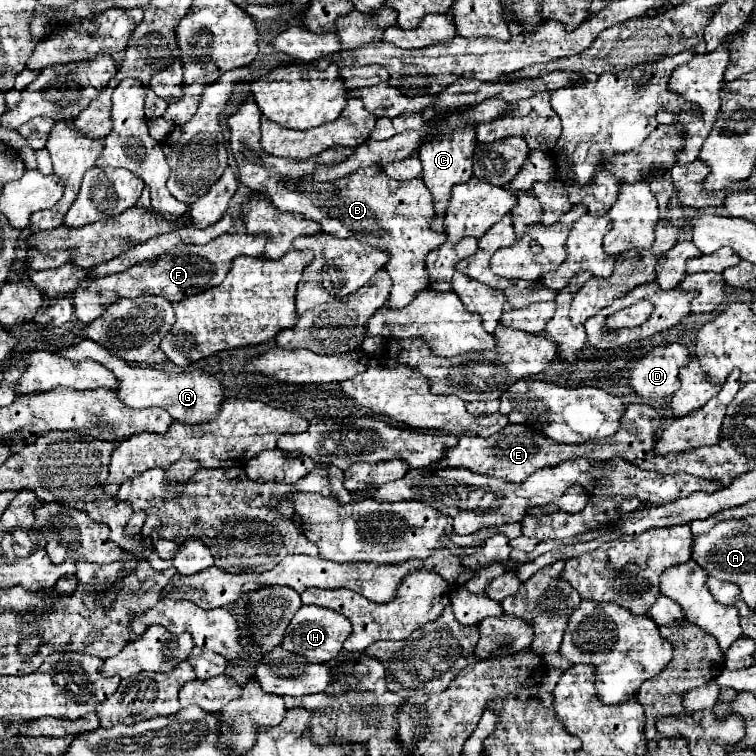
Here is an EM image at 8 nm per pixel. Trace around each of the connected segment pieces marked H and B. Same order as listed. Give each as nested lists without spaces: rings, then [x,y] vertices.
[[[303,605],[287,625],[281,647],[291,653],[303,655],[307,663],[327,663],[339,655],[343,641],[349,637],[349,633],[351,625],[345,615],[333,613],[331,609],[321,609],[317,605]]]
[[[253,99],[239,105],[239,109],[227,117],[229,129],[229,147],[233,161],[239,167],[239,181],[253,191],[265,193],[273,207],[287,213],[301,213],[313,221],[317,221],[323,233],[335,237],[357,237],[359,241],[377,245],[389,253],[389,261],[383,269],[389,273],[393,281],[393,289],[389,295],[389,307],[405,307],[413,301],[415,293],[429,287],[429,277],[425,277],[425,257],[435,247],[447,241],[445,233],[437,233],[431,229],[435,211],[429,189],[421,179],[413,179],[407,183],[393,181],[385,175],[385,171],[377,165],[359,169],[349,177],[341,177],[341,181],[313,181],[313,169],[317,163],[332,165],[342,161],[353,153],[349,147],[333,147],[309,161],[285,161],[273,155],[267,155],[261,149],[261,131],[259,127],[259,107]]]

